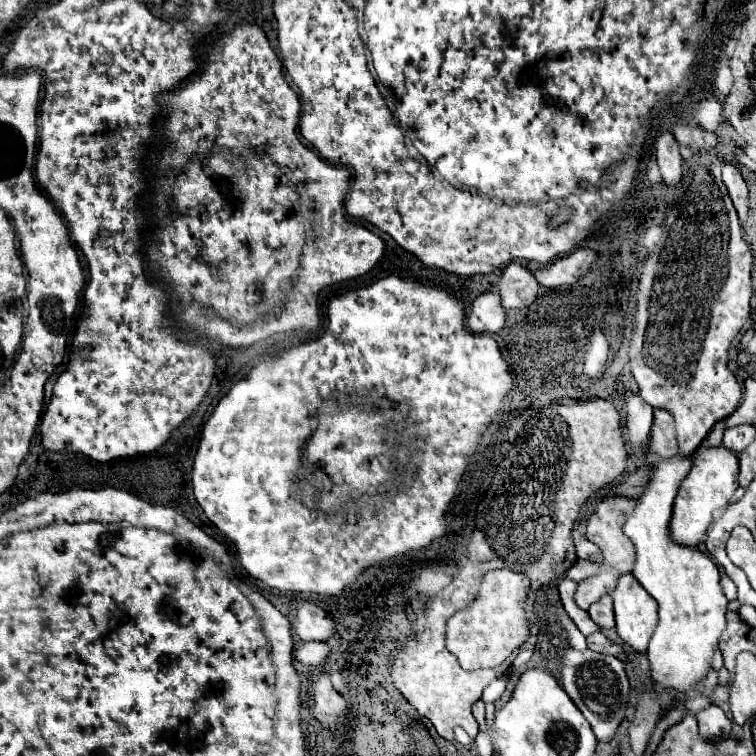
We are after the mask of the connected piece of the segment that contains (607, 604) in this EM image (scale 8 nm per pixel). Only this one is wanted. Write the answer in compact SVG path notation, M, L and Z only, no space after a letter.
M604 595L600 601L592 603L588 609L592 621L602 629L614 629L614 611L612 611L612 597Z

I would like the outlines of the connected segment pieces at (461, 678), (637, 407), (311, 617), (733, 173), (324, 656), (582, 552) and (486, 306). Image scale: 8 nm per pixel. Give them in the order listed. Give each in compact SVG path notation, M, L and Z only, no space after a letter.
M454 581L448 587L444 587L430 603L428 611L426 611L426 627L422 633L416 633L408 639L408 643L402 647L400 653L396 653L396 657L392 659L392 679L396 689L408 699L410 705L416 707L416 711L426 717L428 721L432 721L432 725L436 727L438 735L450 737L454 739L454 727L460 725L468 731L470 737L476 737L478 733L478 723L472 717L472 705L482 697L482 691L486 689L486 685L504 675L510 665L514 655L502 663L496 669L482 669L482 671L464 671L458 661L454 659L454 655L450 655L450 651L446 649L446 621L460 609L464 609L468 603L472 603L476 599L476 587L478 583L462 583L462 581Z
M626 393L624 405L624 439L630 445L632 455L648 455L648 435L654 421L652 407L640 399L640 393Z
M300 603L294 633L302 641L328 641L334 635L334 619L314 603Z
M724 165L722 169L722 181L728 189L728 195L738 211L738 217L740 217L740 223L744 225L746 221L746 213L748 213L748 185L740 173L738 167L734 165Z
M300 643L294 649L294 657L310 669L322 667L328 661L328 655L330 655L330 649L326 643Z
M582 539L578 545L576 545L576 553L578 553L578 559L586 559L586 561L592 561L592 563L600 563L602 561L602 551L598 545L594 545L592 541L588 539Z
M484 293L476 297L466 315L468 329L474 333L496 333L504 327L504 319L506 311L500 305L500 295L496 293Z

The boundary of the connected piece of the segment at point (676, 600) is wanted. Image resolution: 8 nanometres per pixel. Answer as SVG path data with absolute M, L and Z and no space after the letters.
M692 453L690 457L662 459L652 469L652 479L638 497L638 507L626 519L624 533L636 545L636 565L632 575L658 603L660 621L648 647L654 691L678 693L682 707L696 715L712 705L712 699L700 693L696 683L712 671L714 651L726 629L724 615L728 611L728 599L722 593L716 563L698 549L676 545L668 535L672 503L682 479L694 463L694 457L696 455Z

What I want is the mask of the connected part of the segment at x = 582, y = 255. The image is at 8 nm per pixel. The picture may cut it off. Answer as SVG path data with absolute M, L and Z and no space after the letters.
M578 249L562 259L556 259L548 263L546 267L534 271L534 277L540 285L546 287L560 287L560 285L572 285L582 275L588 273L592 263L598 259L598 253L592 249Z

